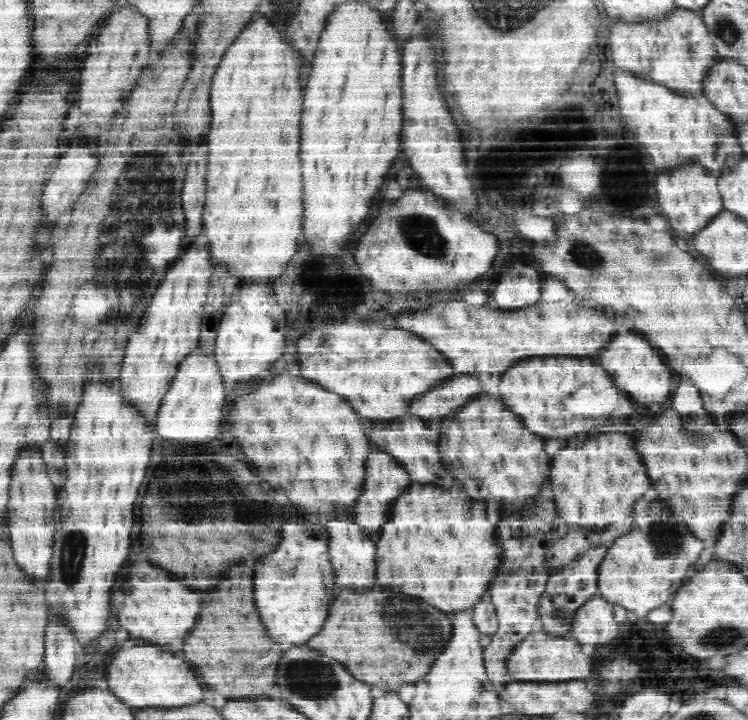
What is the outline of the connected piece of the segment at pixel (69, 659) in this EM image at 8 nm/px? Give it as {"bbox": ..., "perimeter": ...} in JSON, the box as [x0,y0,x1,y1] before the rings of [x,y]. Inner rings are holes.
{"bbox":[44,624,79,688],"perimeter":[[[52,624],[48,626],[46,634],[46,666],[44,676],[48,684],[56,688],[64,688],[70,684],[74,670],[76,670],[76,656],[79,653],[72,633],[63,626]]]}

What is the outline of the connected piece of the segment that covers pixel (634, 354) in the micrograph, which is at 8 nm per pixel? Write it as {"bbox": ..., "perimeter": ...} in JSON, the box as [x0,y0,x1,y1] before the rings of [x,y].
{"bbox":[599,334,672,410],"perimeter":[[[620,334],[612,342],[612,346],[606,346],[606,350],[599,352],[600,362],[604,370],[612,376],[616,386],[624,390],[634,402],[637,408],[646,410],[650,406],[664,406],[670,400],[672,394],[672,370],[670,365],[664,362],[664,356],[660,350],[652,348],[644,336],[634,336],[634,334]]]}

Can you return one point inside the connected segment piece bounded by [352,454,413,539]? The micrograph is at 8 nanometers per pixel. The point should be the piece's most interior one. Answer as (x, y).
(383, 484)

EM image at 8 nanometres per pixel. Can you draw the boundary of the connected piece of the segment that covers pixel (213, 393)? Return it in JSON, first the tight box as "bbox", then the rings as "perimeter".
{"bbox":[155,350,226,442],"perimeter":[[[196,350],[184,359],[177,377],[172,381],[171,389],[160,406],[155,430],[160,438],[168,442],[208,442],[222,432],[226,396],[215,357]]]}

